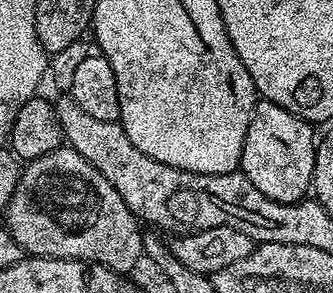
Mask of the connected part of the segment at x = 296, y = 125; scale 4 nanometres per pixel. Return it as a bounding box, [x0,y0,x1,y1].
[239,98,317,203]

